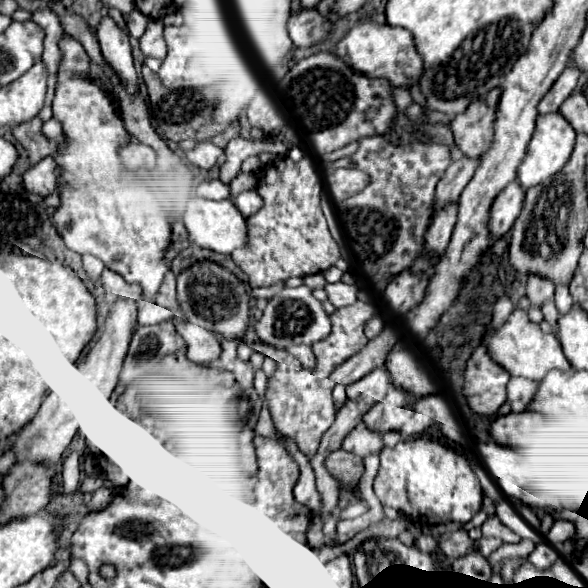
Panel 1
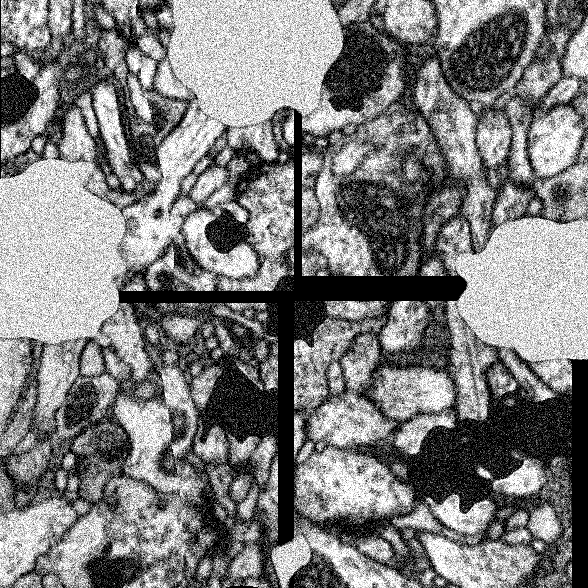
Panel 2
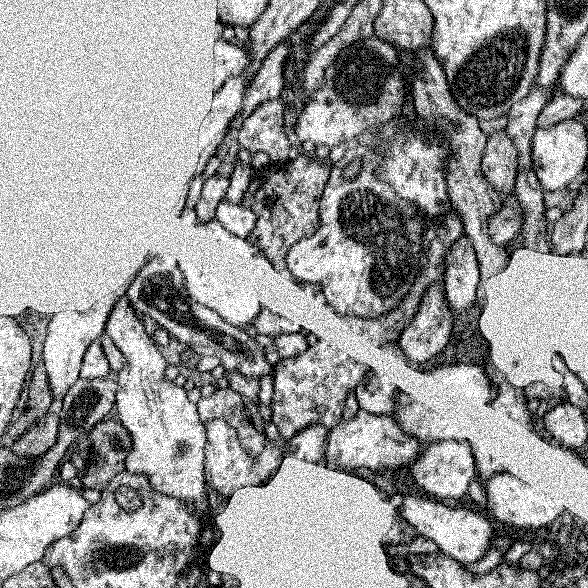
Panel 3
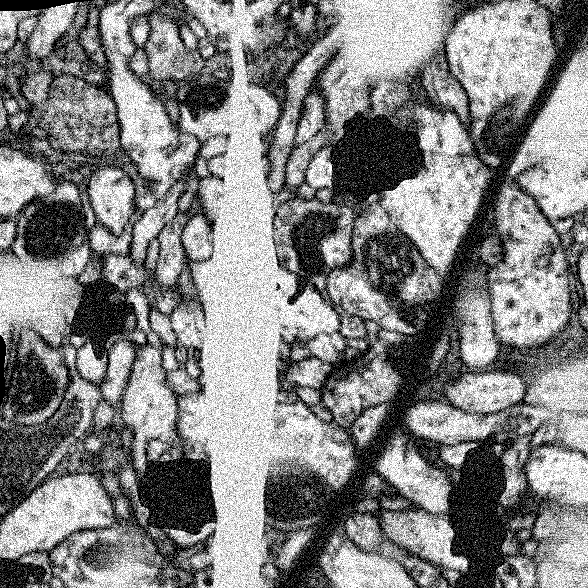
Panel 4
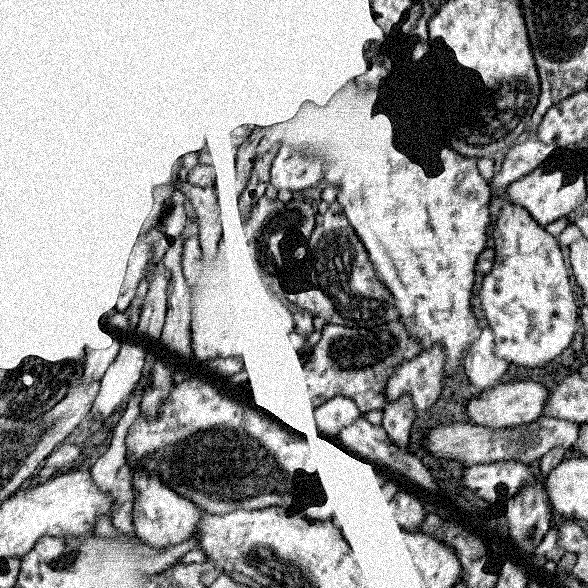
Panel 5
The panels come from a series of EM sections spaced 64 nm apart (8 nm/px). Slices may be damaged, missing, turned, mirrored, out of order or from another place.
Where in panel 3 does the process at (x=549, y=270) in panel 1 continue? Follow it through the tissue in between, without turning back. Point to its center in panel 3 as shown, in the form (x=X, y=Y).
(x=566, y=200)

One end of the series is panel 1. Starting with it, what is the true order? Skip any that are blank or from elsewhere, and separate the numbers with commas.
1, 2, 3, 4, 5

